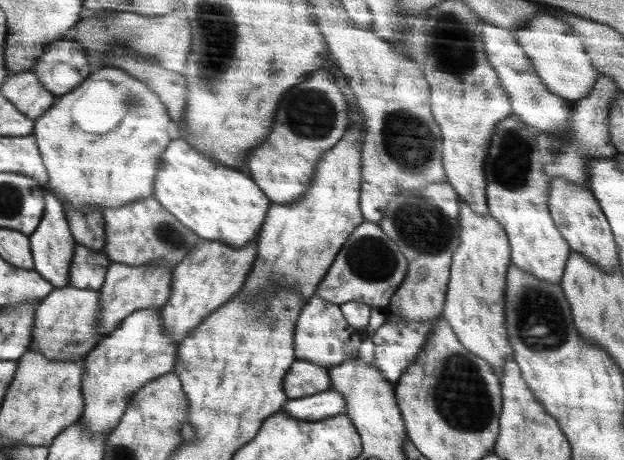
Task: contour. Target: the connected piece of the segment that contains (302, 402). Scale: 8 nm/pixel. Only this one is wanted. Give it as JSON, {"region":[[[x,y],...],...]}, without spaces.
{"region":[[[329,389],[325,393],[315,394],[315,397],[289,399],[281,411],[289,413],[294,418],[317,421],[338,414],[345,414],[346,407],[346,397],[339,390]]]}

